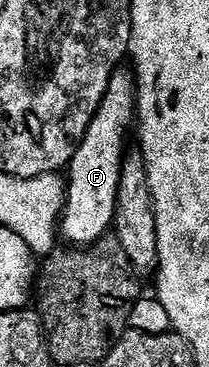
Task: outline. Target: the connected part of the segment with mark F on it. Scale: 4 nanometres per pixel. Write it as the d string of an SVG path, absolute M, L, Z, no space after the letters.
M118 70L114 72L107 86L107 94L91 122L87 126L87 134L81 139L81 145L73 161L67 169L67 191L65 193L65 210L59 221L59 232L73 246L88 246L101 239L112 229L113 220L117 217L117 195L119 194L119 174L121 162L125 159L127 145L125 139L129 136L129 127L134 127L137 110L137 94L135 91L135 76L132 71Z

